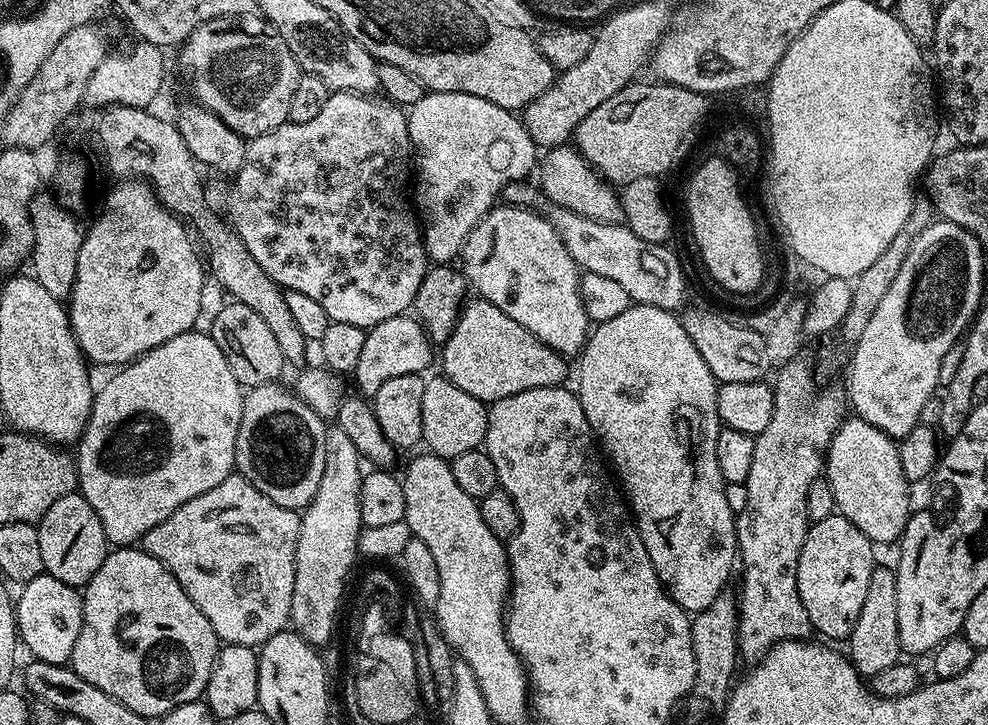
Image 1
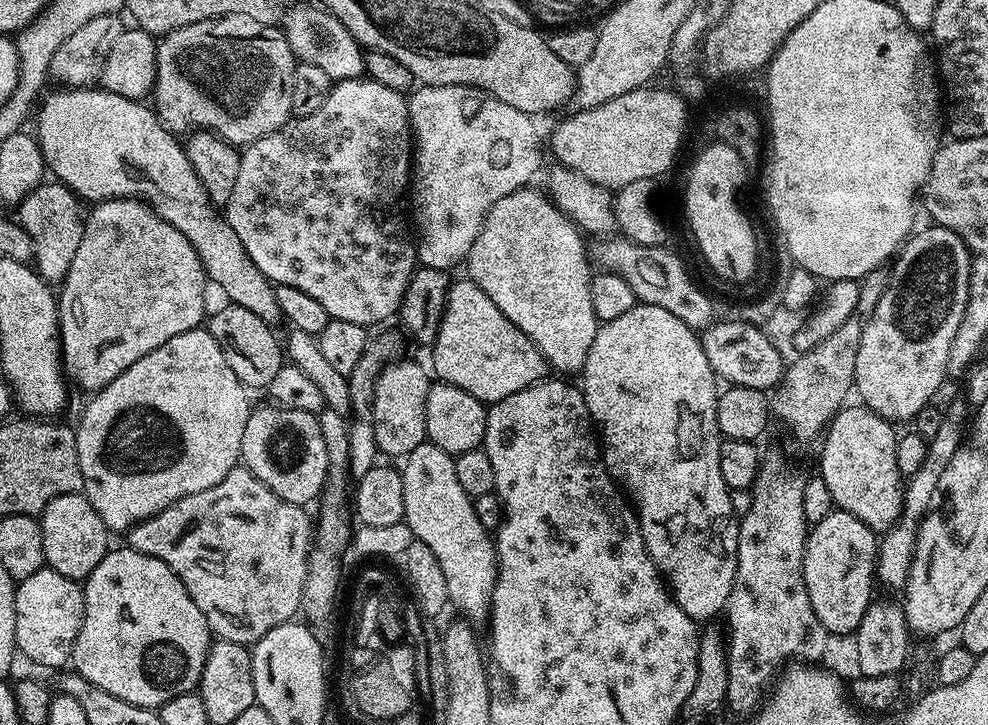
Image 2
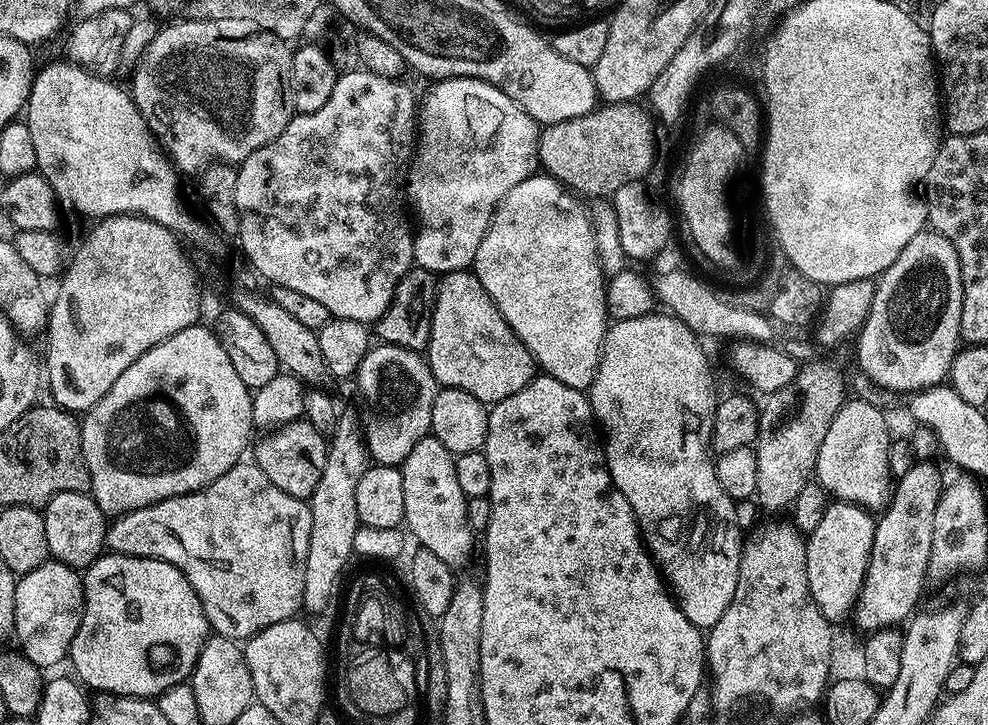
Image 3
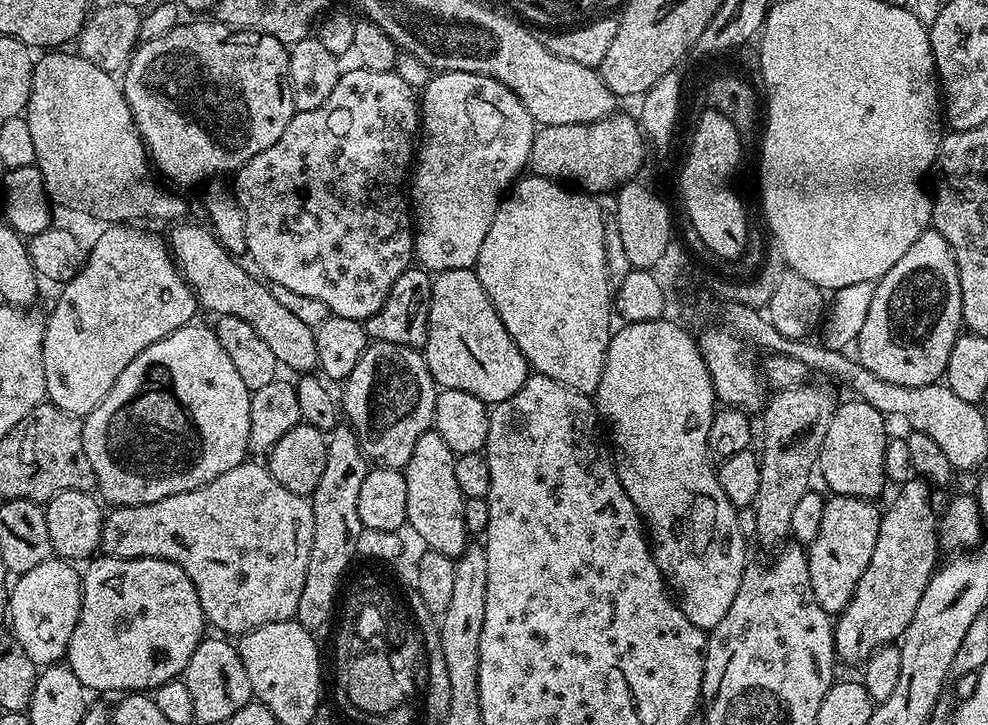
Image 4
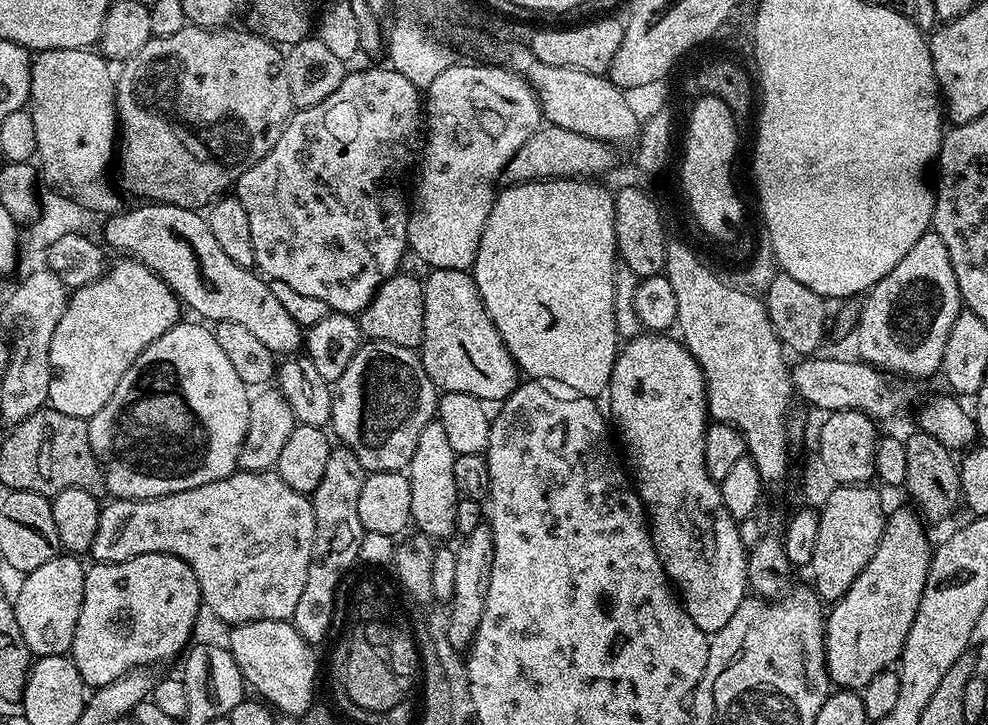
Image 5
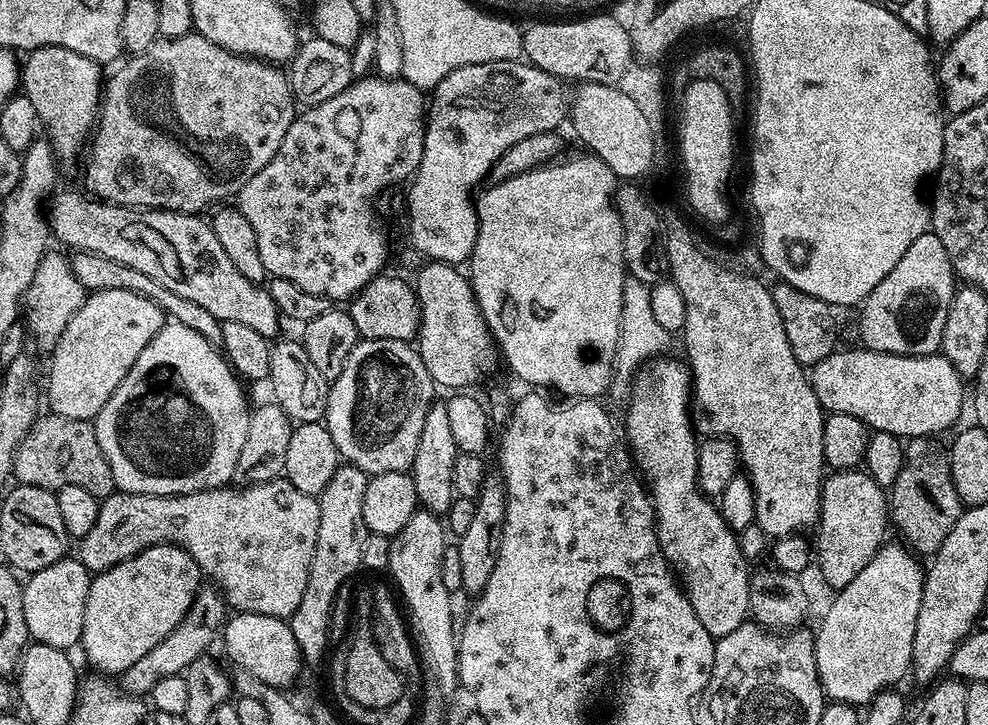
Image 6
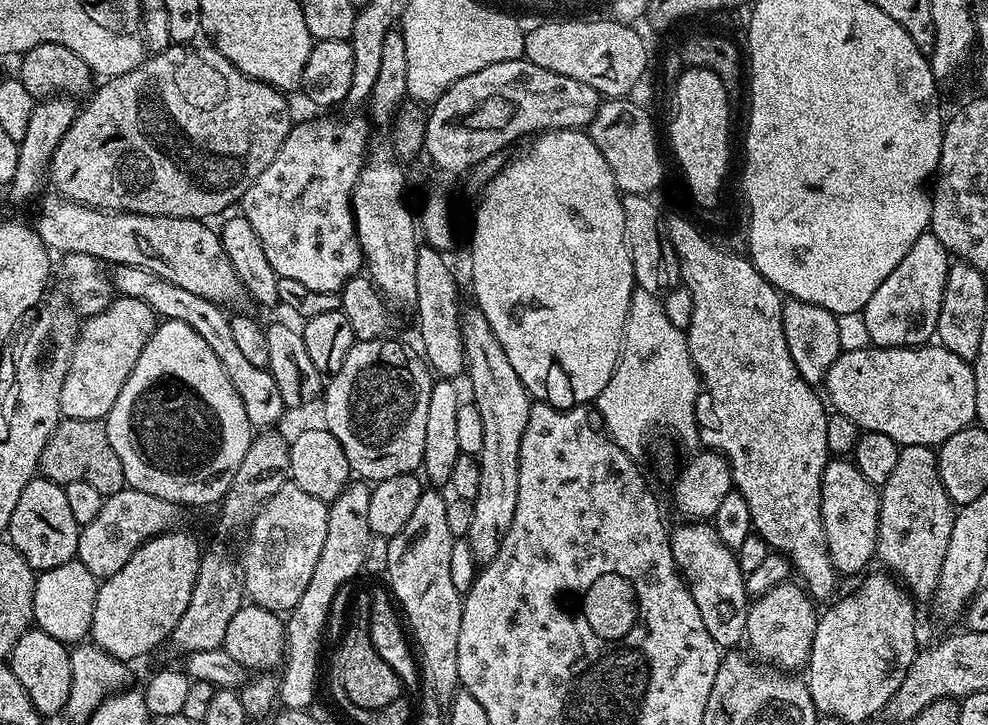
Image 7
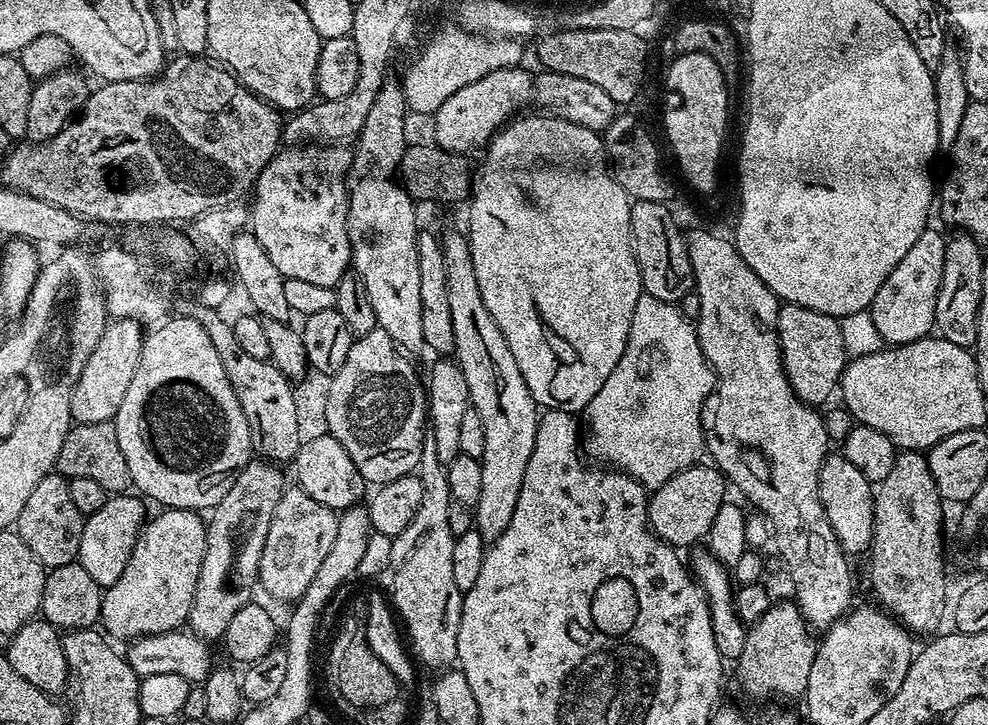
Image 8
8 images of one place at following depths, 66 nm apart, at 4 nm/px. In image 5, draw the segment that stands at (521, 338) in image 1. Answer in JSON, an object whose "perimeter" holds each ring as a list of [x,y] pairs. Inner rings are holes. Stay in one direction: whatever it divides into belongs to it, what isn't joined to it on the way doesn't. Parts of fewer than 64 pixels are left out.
{"perimeter":[[[433,268],[428,274],[429,276],[425,275],[422,280],[426,298],[426,318],[424,319],[424,343],[420,345],[418,355],[424,364],[426,374],[432,380],[432,385],[441,393],[470,394],[485,402],[504,401],[516,389],[518,369],[506,342],[502,342],[502,334],[498,334],[482,302],[471,271]]]}

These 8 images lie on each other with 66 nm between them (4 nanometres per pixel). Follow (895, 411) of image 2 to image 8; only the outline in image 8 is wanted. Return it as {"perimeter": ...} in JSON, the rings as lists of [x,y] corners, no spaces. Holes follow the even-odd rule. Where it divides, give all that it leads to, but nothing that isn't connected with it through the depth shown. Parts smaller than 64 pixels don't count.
{"perimeter":[[[929,226],[922,234],[918,234],[918,242],[914,242],[914,246],[906,250],[906,258],[902,258],[902,262],[898,262],[898,266],[890,270],[886,282],[882,282],[878,294],[872,299],[872,321],[885,345],[909,344],[921,340],[933,331],[936,322],[936,299],[942,282],[942,262],[946,254],[945,233],[935,232],[934,228]]]}

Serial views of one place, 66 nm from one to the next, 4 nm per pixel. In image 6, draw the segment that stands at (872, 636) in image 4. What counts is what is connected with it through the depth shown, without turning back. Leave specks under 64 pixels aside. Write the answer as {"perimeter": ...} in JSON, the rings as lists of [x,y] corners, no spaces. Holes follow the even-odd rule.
{"perimeter":[[[885,542],[881,544],[880,549],[874,554],[874,558],[870,558],[870,562],[866,562],[865,568],[858,574],[858,578],[854,578],[854,582],[850,582],[845,588],[839,589],[835,593],[836,596],[828,604],[828,609],[824,612],[824,617],[820,620],[820,625],[814,628],[814,639],[816,641],[816,649],[814,650],[814,658],[818,668],[818,678],[820,685],[824,691],[825,697],[829,701],[837,704],[850,704],[853,706],[867,706],[879,692],[883,692],[885,688],[891,688],[899,685],[899,680],[909,675],[912,664],[912,650],[914,648],[914,626],[918,626],[918,610],[922,606],[922,590],[924,589],[925,569],[916,562],[917,557],[903,543]]]}

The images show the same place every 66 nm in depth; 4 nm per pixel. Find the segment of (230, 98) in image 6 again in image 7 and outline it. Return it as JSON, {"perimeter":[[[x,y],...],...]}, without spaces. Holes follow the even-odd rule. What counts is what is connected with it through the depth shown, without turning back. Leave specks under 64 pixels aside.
{"perimeter":[[[172,44],[167,48],[159,49],[155,54],[149,55],[134,70],[126,74],[109,76],[103,81],[100,89],[97,87],[91,93],[92,101],[83,105],[82,111],[76,120],[66,130],[58,150],[52,155],[50,169],[50,184],[56,188],[76,188],[70,194],[71,199],[78,203],[88,204],[90,207],[107,209],[109,212],[137,212],[142,215],[164,215],[180,219],[194,219],[203,221],[208,216],[216,216],[219,212],[227,213],[232,203],[243,201],[246,190],[274,162],[278,150],[286,142],[294,123],[292,112],[288,109],[289,97],[279,88],[270,86],[261,80],[252,80],[242,70],[238,70],[225,58],[214,46],[208,48],[196,48],[197,46],[185,46]]]}

